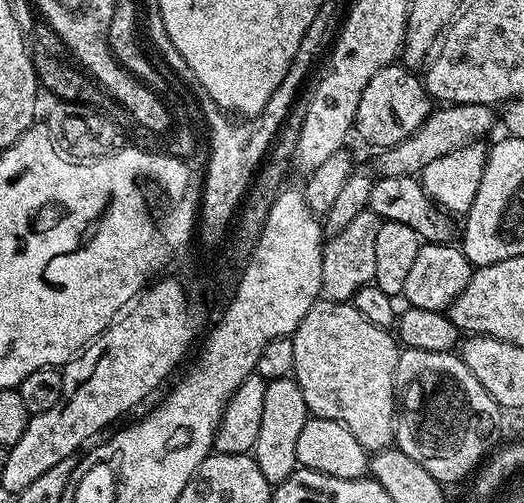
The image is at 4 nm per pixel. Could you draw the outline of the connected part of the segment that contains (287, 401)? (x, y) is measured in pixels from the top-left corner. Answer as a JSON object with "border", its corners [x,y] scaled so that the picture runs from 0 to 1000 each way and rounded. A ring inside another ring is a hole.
{"border":[[[536,750],[510,763],[504,777],[504,817],[496,825],[496,865],[489,865],[481,907],[489,928],[496,928],[504,952],[511,952],[517,968],[542,960],[542,952],[555,948],[563,932],[571,930],[565,879],[586,827],[580,785],[567,757]]]}

